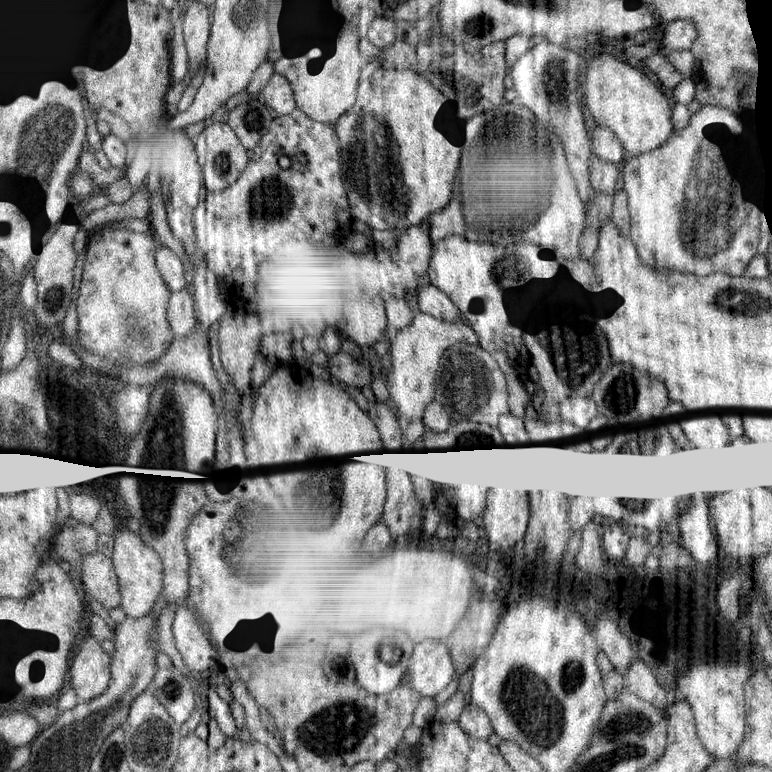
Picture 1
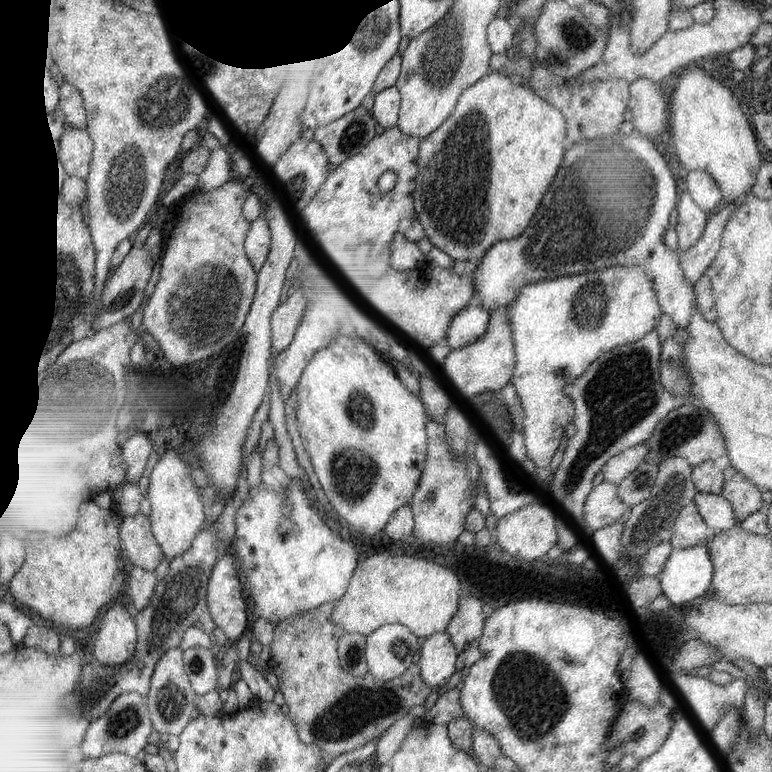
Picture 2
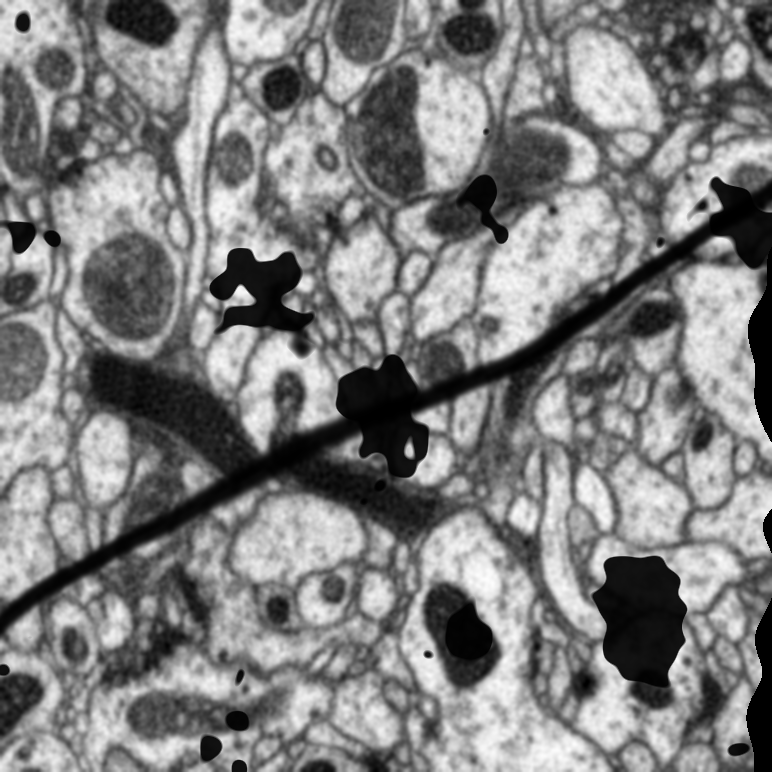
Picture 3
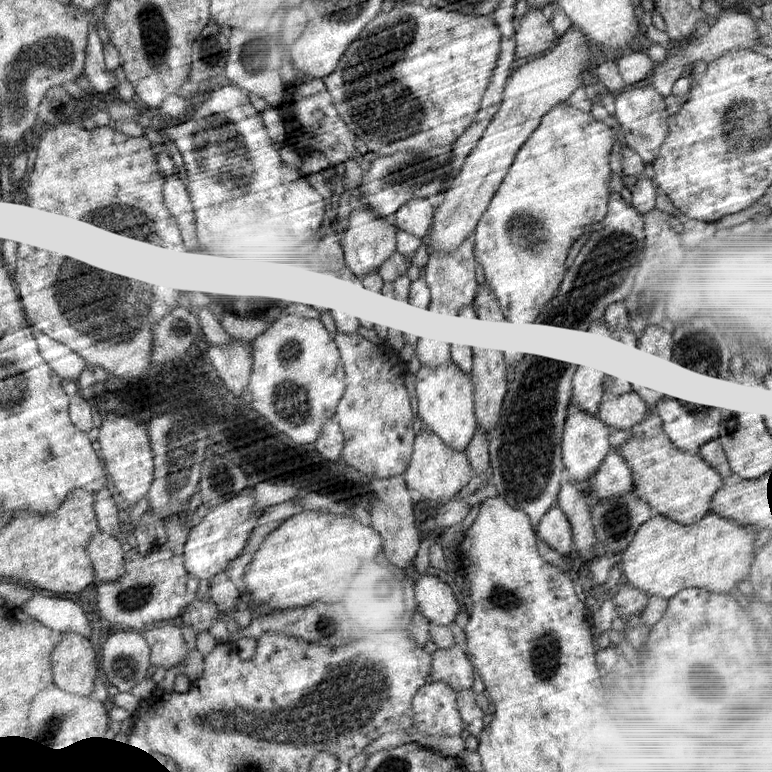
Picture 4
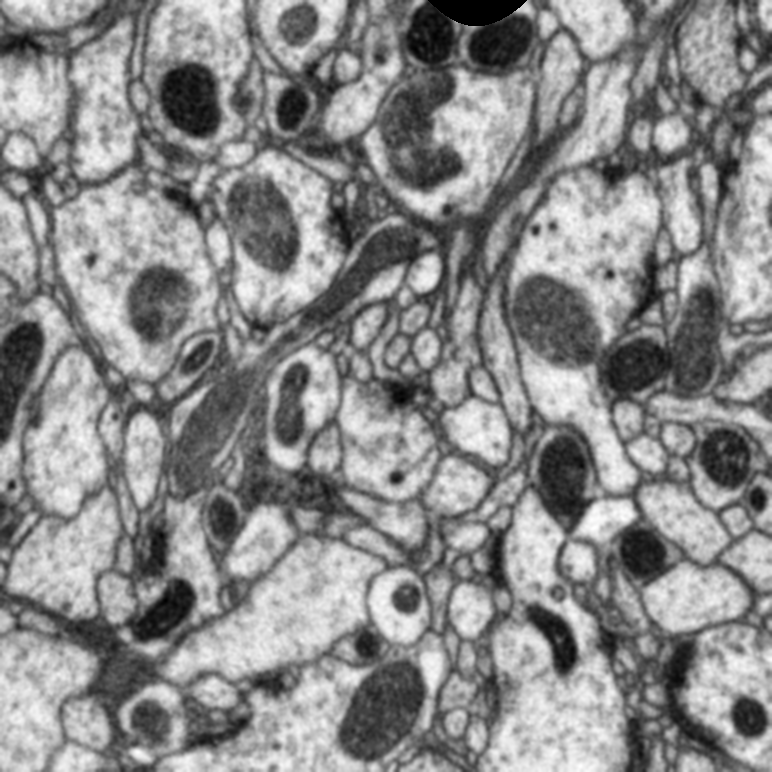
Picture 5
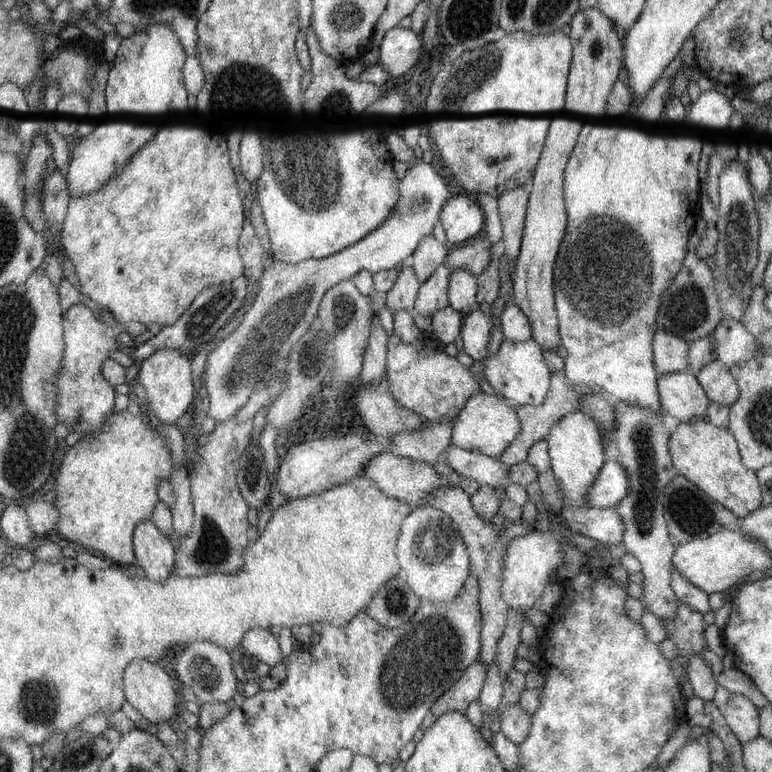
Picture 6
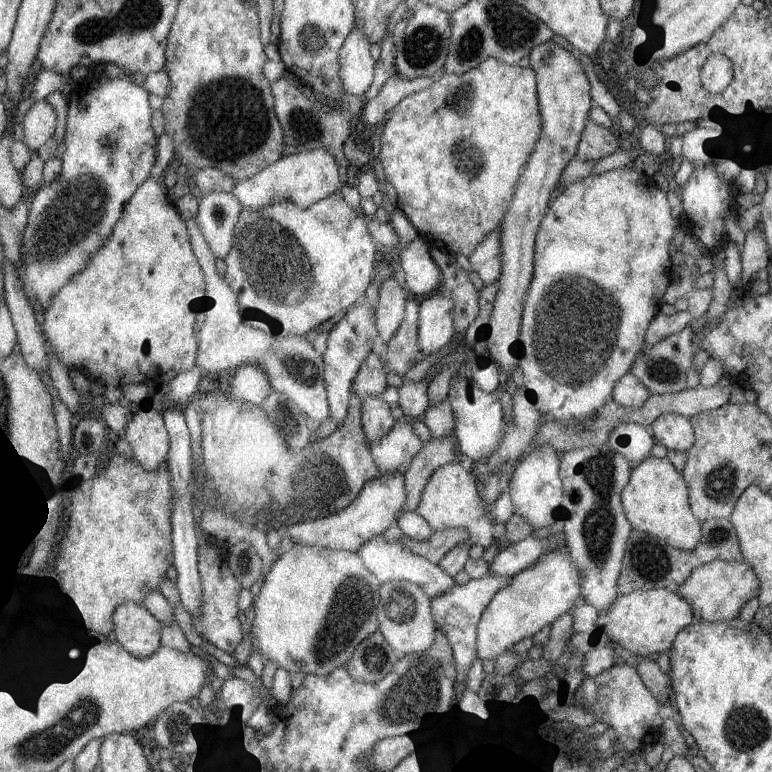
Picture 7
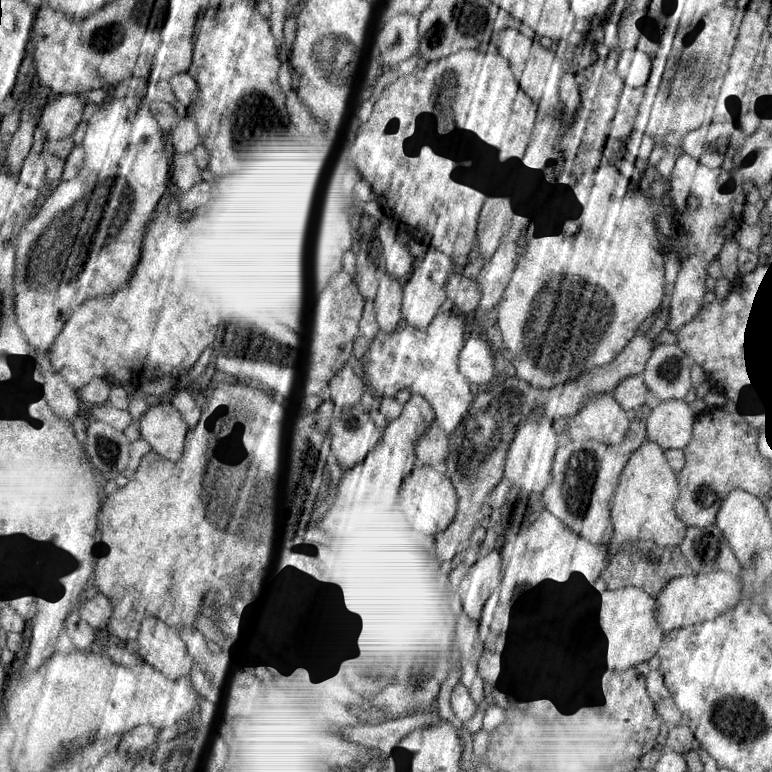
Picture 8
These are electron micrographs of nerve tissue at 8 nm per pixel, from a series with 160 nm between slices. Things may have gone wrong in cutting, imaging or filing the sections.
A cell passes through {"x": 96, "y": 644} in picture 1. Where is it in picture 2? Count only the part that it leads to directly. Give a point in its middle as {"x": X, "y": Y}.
{"x": 117, "y": 644}

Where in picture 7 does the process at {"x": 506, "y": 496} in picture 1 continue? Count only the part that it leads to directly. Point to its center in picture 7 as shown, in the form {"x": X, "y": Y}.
{"x": 449, "y": 502}

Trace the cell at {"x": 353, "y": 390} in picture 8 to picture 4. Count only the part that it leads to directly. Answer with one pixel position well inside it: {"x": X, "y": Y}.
{"x": 370, "y": 239}

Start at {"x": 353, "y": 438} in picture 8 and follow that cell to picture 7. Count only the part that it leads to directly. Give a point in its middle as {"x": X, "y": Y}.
{"x": 376, "y": 421}

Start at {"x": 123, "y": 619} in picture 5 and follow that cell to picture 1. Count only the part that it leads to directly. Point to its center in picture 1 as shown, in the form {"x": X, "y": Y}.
{"x": 101, "y": 581}

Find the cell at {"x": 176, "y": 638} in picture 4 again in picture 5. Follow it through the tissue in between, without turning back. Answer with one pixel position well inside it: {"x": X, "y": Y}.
{"x": 216, "y": 692}

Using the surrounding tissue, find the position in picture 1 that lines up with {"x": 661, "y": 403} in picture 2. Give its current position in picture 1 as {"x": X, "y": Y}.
{"x": 612, "y": 349}

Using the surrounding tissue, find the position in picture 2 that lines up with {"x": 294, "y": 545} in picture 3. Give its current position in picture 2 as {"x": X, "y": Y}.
{"x": 374, "y": 606}

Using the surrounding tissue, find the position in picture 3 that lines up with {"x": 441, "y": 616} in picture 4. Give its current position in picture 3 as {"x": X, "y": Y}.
{"x": 392, "y": 611}

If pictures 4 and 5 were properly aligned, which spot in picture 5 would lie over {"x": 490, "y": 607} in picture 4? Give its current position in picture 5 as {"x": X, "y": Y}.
{"x": 506, "y": 619}

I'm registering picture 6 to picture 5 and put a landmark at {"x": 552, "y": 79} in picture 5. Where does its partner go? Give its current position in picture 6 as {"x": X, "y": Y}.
{"x": 588, "y": 53}

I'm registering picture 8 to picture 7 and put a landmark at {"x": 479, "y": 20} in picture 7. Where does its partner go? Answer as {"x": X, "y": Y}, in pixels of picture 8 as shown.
{"x": 450, "y": 12}

